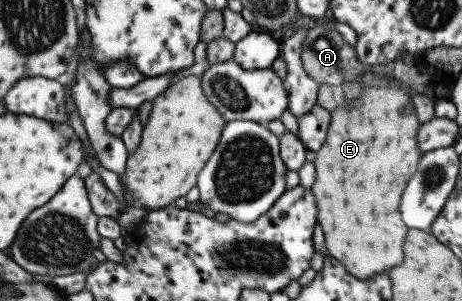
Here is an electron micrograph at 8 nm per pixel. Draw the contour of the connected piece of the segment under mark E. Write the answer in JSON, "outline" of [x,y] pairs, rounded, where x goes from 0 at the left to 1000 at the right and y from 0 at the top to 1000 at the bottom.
{"outline":[[[853,279],[794,286],[768,336],[755,349],[740,342],[721,362],[701,482],[682,502],[682,605],[671,635],[684,651],[686,731],[699,761],[703,827],[712,850],[747,887],[747,900],[781,934],[851,894],[872,860],[868,807],[881,754],[864,721],[859,681],[864,648],[890,575],[900,568],[913,508],[898,482],[898,435],[909,409],[903,409],[890,309],[881,292]]]}

